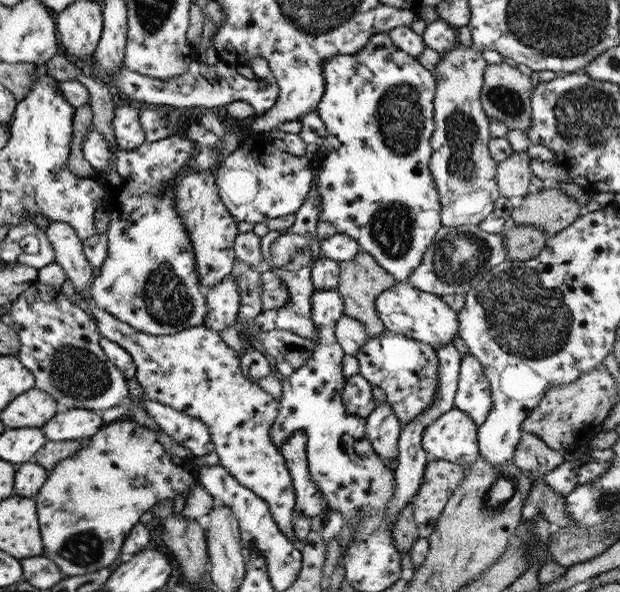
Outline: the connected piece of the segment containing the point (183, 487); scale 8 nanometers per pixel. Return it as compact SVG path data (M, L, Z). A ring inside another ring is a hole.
M133 420L126 421L116 421L114 423L106 424L102 427L96 434L93 434L90 438L82 441L81 448L78 452L74 453L68 458L64 458L54 466L54 470L50 470L48 478L46 478L46 484L40 488L40 492L35 494L34 499L37 508L38 516L40 516L40 526L39 529L42 530L42 542L46 546L46 556L56 562L56 566L68 574L68 576L82 576L82 574L88 574L88 572L95 572L101 570L101 568L111 566L116 559L118 559L121 554L122 546L124 540L128 536L128 533L132 530L132 527L136 522L140 522L140 516L150 510L156 502L164 500L164 498L174 498L175 501L177 494L185 494L185 501L188 500L188 495L190 495L190 489L194 487L194 483L199 481L199 476L197 473L192 473L192 470L187 470L186 466L188 462L184 460L184 457L180 458L172 455L164 449L162 444L157 439L156 433L148 427L144 427L140 423Z

